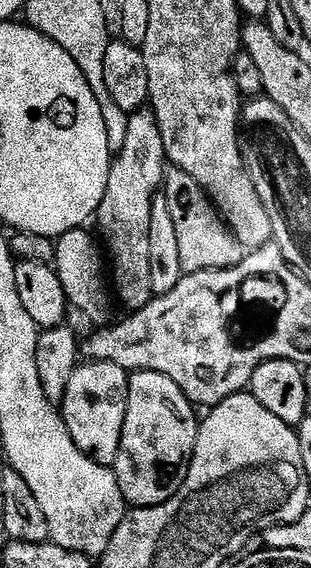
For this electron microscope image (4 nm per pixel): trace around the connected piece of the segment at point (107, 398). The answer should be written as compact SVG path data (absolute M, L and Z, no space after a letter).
M94 360L77 366L74 374L70 374L70 382L66 382L62 405L66 430L70 430L74 446L99 464L112 466L118 458L122 426L126 422L129 375L122 366L114 366L114 362Z

